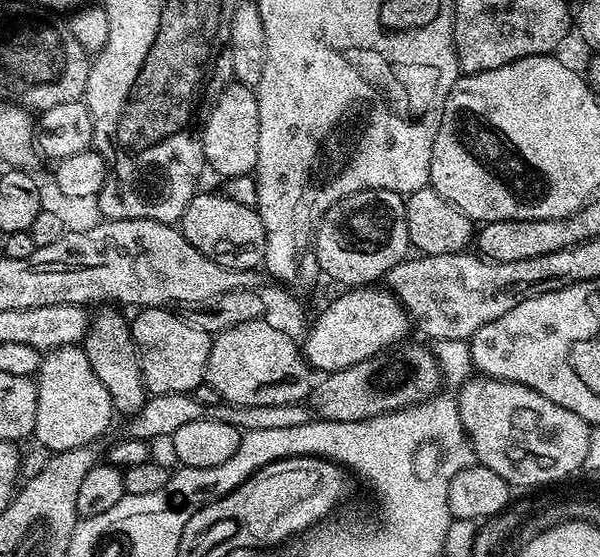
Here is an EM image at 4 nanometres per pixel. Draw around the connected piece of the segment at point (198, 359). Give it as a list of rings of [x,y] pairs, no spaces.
[[[144,307],[134,312],[130,320],[131,335],[139,350],[143,384],[151,395],[193,393],[207,377],[207,362],[211,352],[212,332],[203,331],[194,323],[174,315],[167,307]]]

